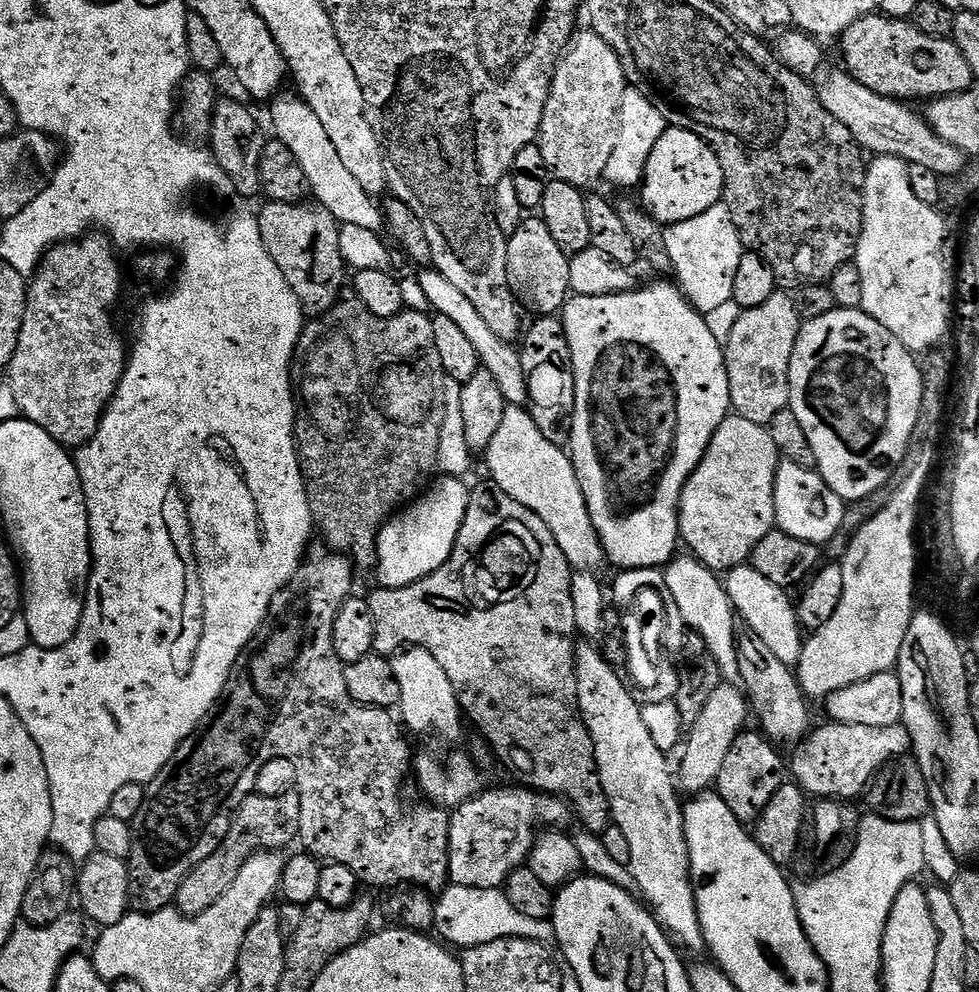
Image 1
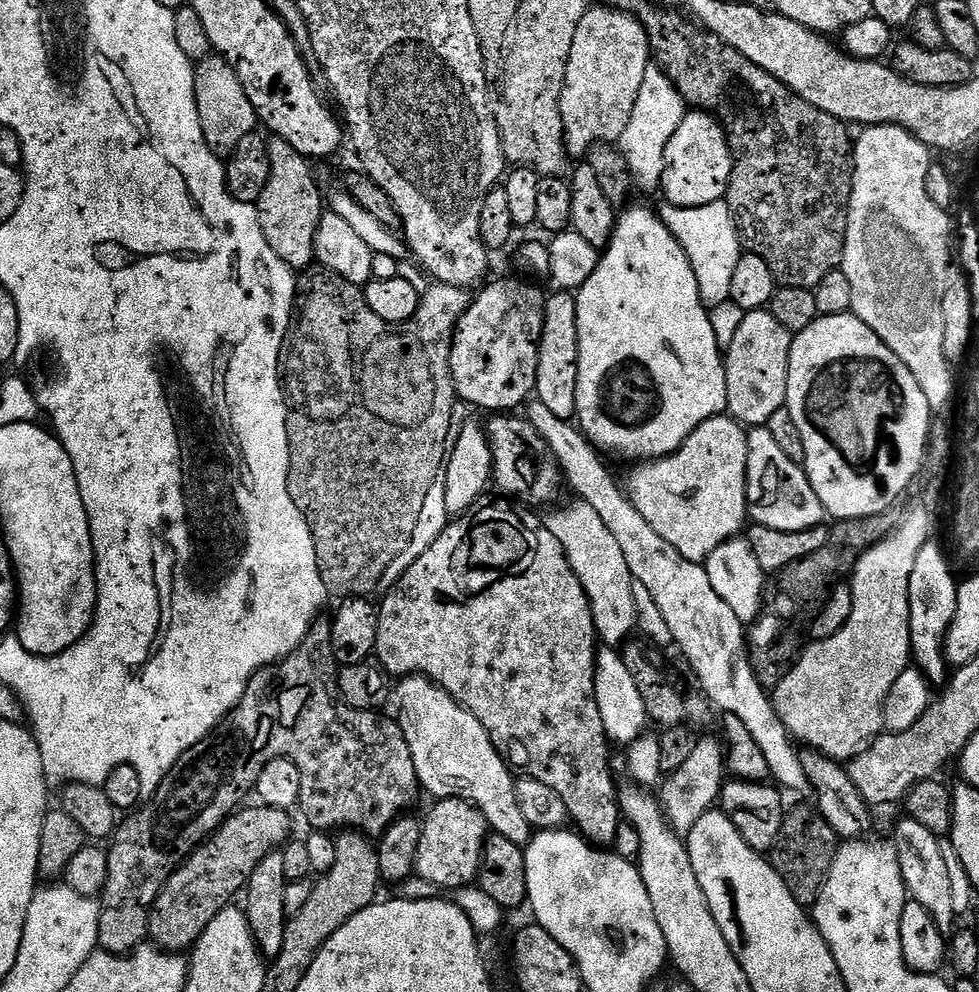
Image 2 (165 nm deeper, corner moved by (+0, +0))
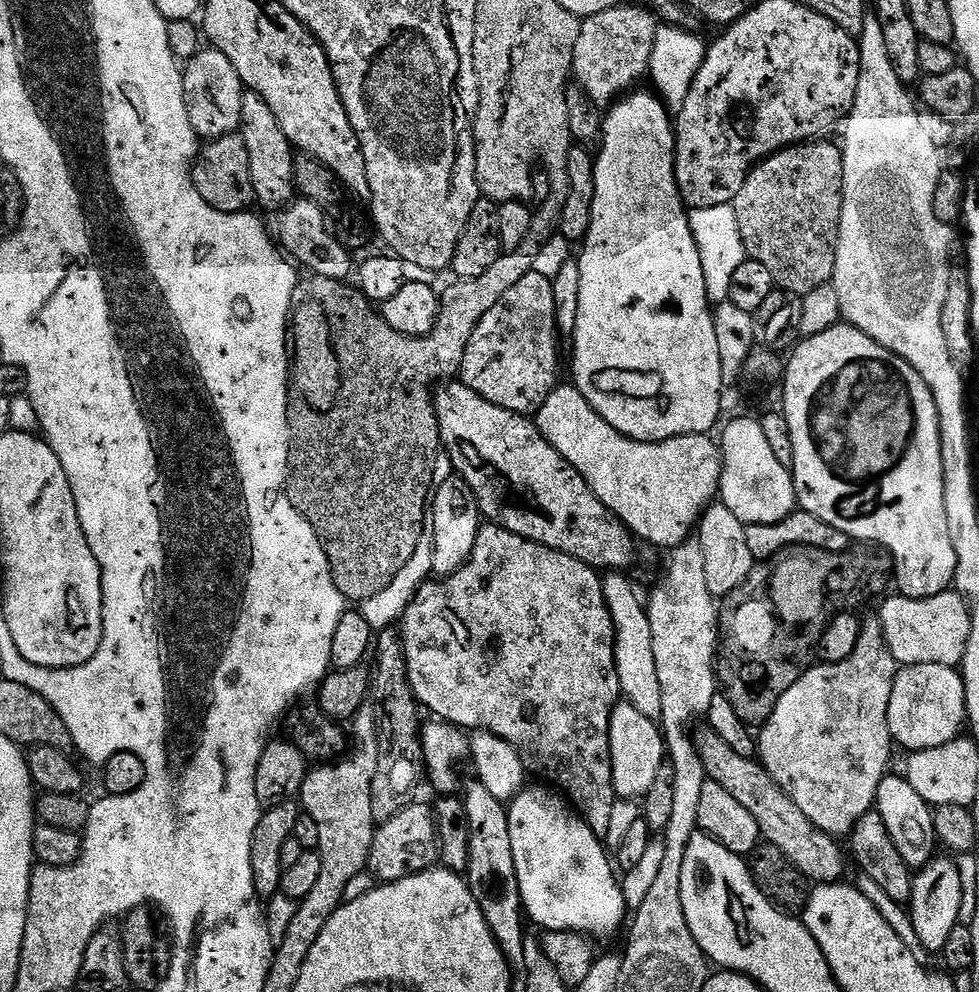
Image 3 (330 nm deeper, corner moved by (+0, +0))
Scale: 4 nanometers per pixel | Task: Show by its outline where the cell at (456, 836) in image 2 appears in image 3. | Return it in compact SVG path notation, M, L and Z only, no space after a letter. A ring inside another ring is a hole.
M411 802L400 813L394 814L388 821L381 823L374 834L374 842L370 846L370 858L367 871L380 884L393 884L407 876L413 876L416 872L424 872L433 867L438 860L438 833L436 831L436 813L431 807L424 804Z

